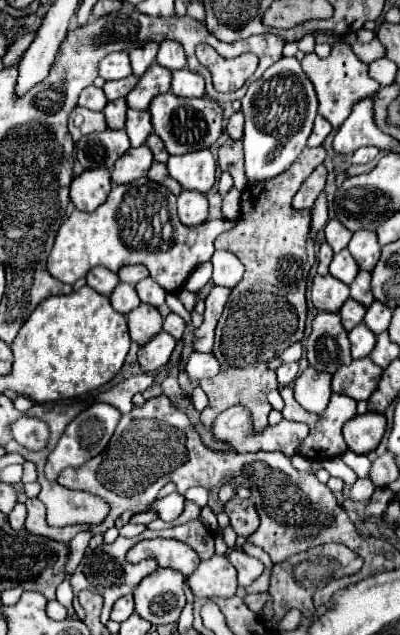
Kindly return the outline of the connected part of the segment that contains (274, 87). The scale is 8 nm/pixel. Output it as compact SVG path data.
M280 58L258 80L248 86L242 98L244 112L244 172L250 182L264 182L288 170L306 146L316 118L318 100L312 82L296 58Z

